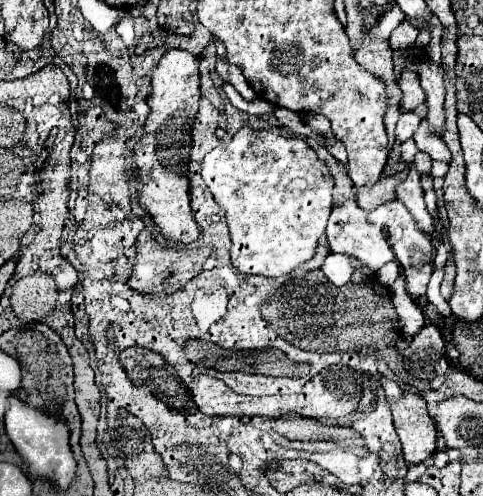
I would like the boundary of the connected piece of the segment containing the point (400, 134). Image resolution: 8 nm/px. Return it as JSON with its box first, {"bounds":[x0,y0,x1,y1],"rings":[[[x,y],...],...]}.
{"bounds":[395,112,421,142],"rings":[[[401,112],[397,128],[395,128],[395,136],[399,142],[405,142],[409,138],[413,138],[413,134],[417,132],[421,124],[421,116],[417,116],[415,112]]]}

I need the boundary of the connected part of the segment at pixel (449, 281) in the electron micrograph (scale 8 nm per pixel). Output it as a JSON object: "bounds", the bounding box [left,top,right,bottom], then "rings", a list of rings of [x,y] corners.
{"bounds":[441,266,455,300],"rings":[[[445,266],[445,278],[441,282],[441,294],[445,300],[451,298],[453,286],[455,286],[455,266]]]}

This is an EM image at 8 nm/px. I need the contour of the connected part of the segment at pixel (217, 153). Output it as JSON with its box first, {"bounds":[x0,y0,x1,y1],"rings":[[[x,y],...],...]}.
{"bounds":[201,126,333,278],"rings":[[[243,126],[229,140],[215,146],[201,164],[201,176],[215,196],[217,204],[225,210],[227,226],[231,230],[231,262],[243,274],[261,274],[277,278],[293,272],[299,264],[309,262],[315,254],[319,238],[333,208],[333,176],[315,150],[297,138],[285,138],[271,130],[255,130]]]}

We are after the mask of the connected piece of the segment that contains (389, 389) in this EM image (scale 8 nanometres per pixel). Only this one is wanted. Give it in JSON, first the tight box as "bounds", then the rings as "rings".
{"bounds":[381,376,437,464],"rings":[[[381,376],[381,386],[385,388],[385,396],[387,402],[393,410],[393,422],[395,422],[395,430],[401,438],[401,446],[403,446],[403,456],[407,464],[421,464],[427,462],[429,458],[433,458],[435,454],[435,440],[437,440],[437,430],[435,424],[429,416],[427,404],[419,394],[411,394],[411,392],[403,392],[393,380]]]}

